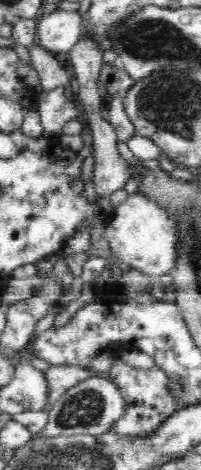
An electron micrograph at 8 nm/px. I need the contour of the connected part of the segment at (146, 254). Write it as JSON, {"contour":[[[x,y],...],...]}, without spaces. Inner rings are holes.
{"contour":[[[136,192],[129,195],[117,208],[116,216],[107,219],[103,237],[119,261],[124,262],[139,274],[156,282],[165,280],[174,263],[174,227],[169,217]]]}

